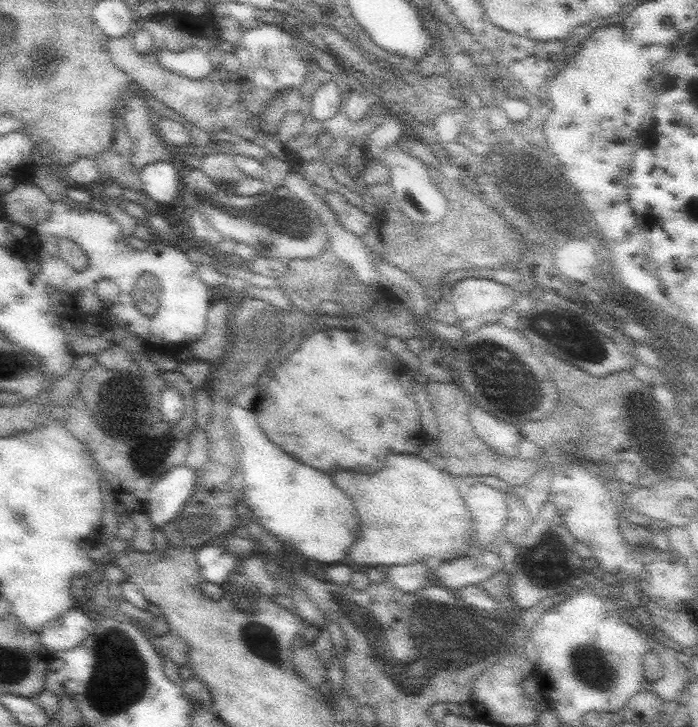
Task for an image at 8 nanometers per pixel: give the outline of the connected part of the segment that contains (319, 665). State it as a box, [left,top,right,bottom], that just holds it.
[293,642,327,690]

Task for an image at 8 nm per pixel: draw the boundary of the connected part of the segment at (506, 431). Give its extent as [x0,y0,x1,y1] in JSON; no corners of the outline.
[469,406,517,458]

